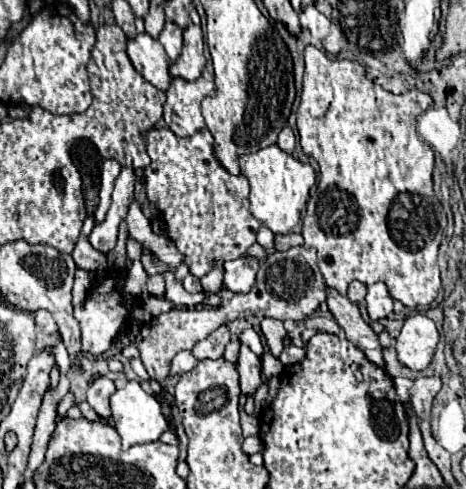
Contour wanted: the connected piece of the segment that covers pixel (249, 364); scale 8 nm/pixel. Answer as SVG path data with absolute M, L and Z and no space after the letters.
M246 345L240 347L238 357L238 373L240 373L240 389L242 393L254 395L256 389L262 385L262 363L256 353L252 353Z

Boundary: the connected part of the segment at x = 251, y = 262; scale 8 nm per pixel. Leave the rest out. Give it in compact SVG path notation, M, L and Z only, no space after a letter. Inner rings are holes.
M242 255L238 259L224 263L224 287L234 293L246 293L254 287L256 271L260 267L260 261L250 255Z

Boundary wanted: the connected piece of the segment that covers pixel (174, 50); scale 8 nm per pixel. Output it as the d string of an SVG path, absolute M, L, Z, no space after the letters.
M166 21L166 27L164 27L164 31L160 33L158 41L160 41L160 45L166 49L168 59L174 63L174 61L178 59L180 51L182 51L182 29L180 29L176 23Z

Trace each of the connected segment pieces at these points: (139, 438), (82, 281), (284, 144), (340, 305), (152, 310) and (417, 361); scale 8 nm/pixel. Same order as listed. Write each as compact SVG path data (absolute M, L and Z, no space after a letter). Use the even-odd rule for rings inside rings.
M128 381L126 387L118 389L112 397L110 397L110 405L112 405L112 419L114 419L114 427L122 439L122 447L132 447L138 443L150 443L150 441L158 441L158 437L168 429L168 423L162 415L160 403L148 395L138 381Z
M77 269L74 276L74 284L72 288L72 304L74 307L80 307L91 289L91 281L89 271Z
M284 127L282 131L280 131L280 135L278 135L278 145L284 149L284 151L294 151L294 145L296 145L296 135L294 135L294 131L292 131L292 127Z
M328 289L328 309L334 315L334 319L338 321L338 325L344 329L346 339L352 341L356 347L360 347L362 337L372 337L378 339L378 335L374 333L374 329L362 319L360 309L356 303L352 303L350 299L338 295L338 291Z
M149 297L142 301L141 307L145 311L149 312L153 317L157 317L160 313L164 313L164 311L170 311L174 305L172 305L170 301L166 301L166 299Z
M410 315L396 339L398 361L408 369L422 371L430 365L438 345L438 329L426 315Z

